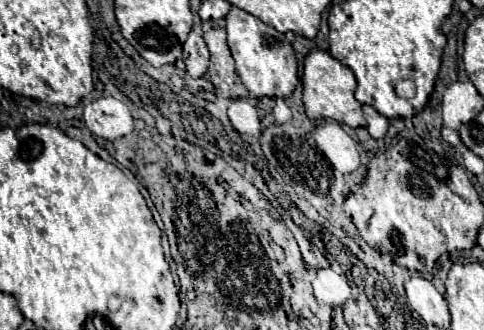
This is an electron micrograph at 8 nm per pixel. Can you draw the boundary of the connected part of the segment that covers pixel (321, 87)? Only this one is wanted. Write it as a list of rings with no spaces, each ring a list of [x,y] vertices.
[[[313,49],[305,57],[303,65],[303,103],[305,103],[305,113],[309,119],[335,119],[339,123],[345,123],[349,127],[365,127],[365,117],[361,103],[353,97],[353,91],[357,87],[353,71],[343,65],[341,61],[335,61],[327,51],[323,49]]]

